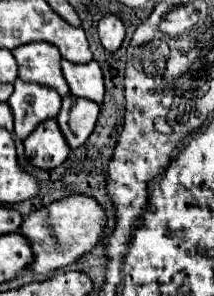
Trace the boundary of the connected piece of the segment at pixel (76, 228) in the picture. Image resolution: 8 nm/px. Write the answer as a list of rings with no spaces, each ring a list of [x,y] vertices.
[[[70,195],[30,213],[20,225],[20,235],[26,235],[34,253],[34,261],[28,265],[28,269],[34,273],[50,273],[74,263],[96,245],[104,227],[104,209],[88,195]]]

